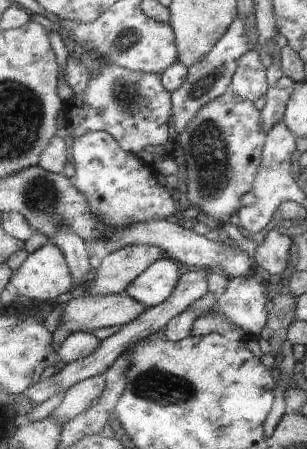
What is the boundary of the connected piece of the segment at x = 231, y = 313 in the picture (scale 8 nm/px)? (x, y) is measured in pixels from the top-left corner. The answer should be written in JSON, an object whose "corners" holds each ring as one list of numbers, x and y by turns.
{"corners":[[254,275,230,278,226,291,218,295,216,311,258,339,268,323,265,304,271,289]]}

